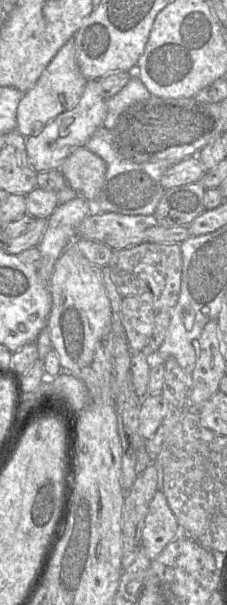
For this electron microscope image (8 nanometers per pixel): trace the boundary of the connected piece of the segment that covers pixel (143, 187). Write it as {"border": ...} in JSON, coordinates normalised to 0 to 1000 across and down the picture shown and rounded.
{"border":[[[463,210],[436,212],[370,243],[445,260],[471,271],[463,301],[423,326],[401,331],[410,352],[502,350],[555,355],[674,355],[727,319],[709,294],[727,283],[771,269],[740,266],[590,269],[542,264],[489,240],[493,221]]]}

